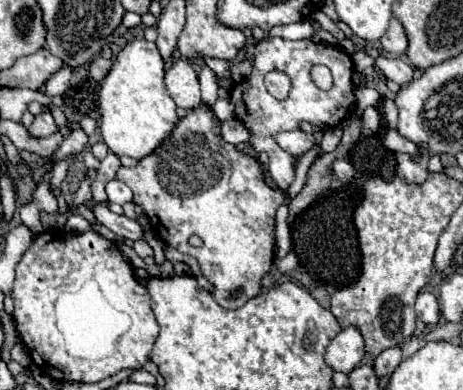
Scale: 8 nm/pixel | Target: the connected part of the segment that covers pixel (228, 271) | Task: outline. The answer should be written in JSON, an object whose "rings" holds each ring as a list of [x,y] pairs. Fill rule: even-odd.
{"rings":[[[208,106],[190,110],[158,150],[142,158],[134,168],[122,166],[116,178],[132,188],[134,204],[146,210],[156,236],[198,260],[204,278],[214,286],[210,294],[222,308],[236,310],[260,292],[260,280],[274,262],[274,214],[278,206],[284,204],[284,192],[266,184],[264,172],[254,156],[238,152],[218,138],[218,118]],[[194,234],[202,238],[202,248],[192,248],[188,244],[188,238]],[[236,288],[244,288],[242,296],[230,298]]]}

